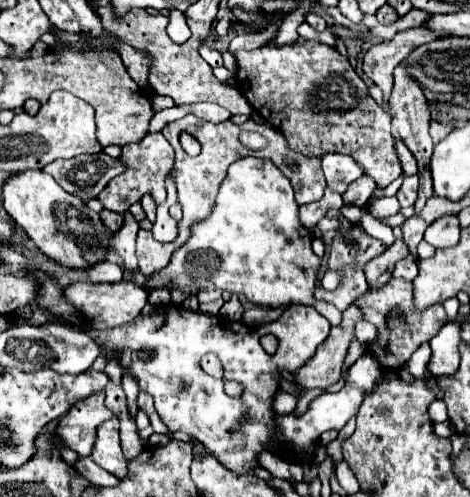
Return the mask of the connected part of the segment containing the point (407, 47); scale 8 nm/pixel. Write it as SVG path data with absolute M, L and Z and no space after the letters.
M415 27L397 33L389 43L379 43L365 54L363 59L363 71L375 85L383 91L383 97L387 101L393 85L393 69L405 61L405 57L417 49L419 45L431 43L435 39L441 39L443 33L435 33L427 27Z

